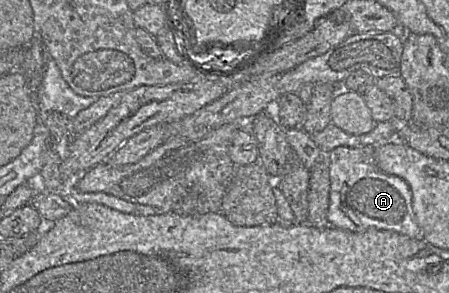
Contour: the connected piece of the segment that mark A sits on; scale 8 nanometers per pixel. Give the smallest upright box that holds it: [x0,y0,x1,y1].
[328,146,423,240]

